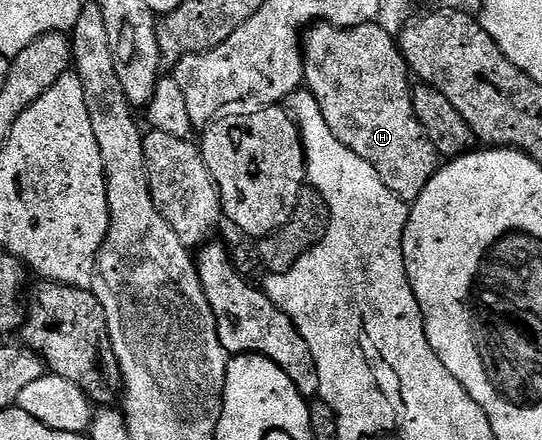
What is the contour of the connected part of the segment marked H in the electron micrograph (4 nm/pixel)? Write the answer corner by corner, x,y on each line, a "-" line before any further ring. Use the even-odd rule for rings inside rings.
321,22
303,33
302,51
304,84
307,91
314,94
318,106
322,106
322,118
326,118
326,126
334,130
334,138
338,138
342,146
354,150
358,158
366,158
366,162
378,170
378,178
386,182
388,189
399,200
415,202
435,174
438,157
414,114
412,91
408,84
410,73
394,43
393,33
391,36
380,22
353,28
336,28
333,24

